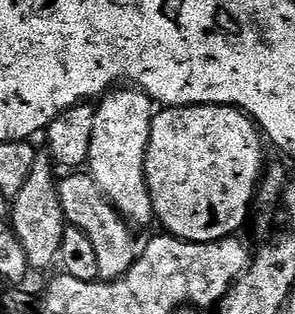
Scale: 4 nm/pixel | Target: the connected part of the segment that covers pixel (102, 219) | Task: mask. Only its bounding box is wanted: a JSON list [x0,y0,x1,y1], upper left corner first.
[58,172,138,282]

